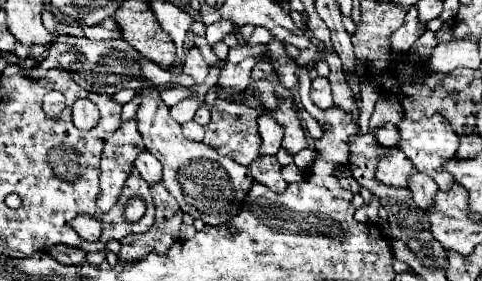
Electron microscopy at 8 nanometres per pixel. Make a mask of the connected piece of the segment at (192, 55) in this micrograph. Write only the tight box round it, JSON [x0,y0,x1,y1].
[183,47,209,85]

